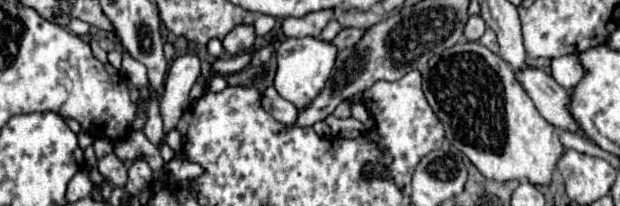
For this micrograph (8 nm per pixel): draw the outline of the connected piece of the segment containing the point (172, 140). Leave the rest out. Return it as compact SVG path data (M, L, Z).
M172 127L172 129L164 135L164 141L176 151L176 157L182 153L182 151L180 151L180 145L182 145L182 143L180 143L180 131L178 131L176 127Z

